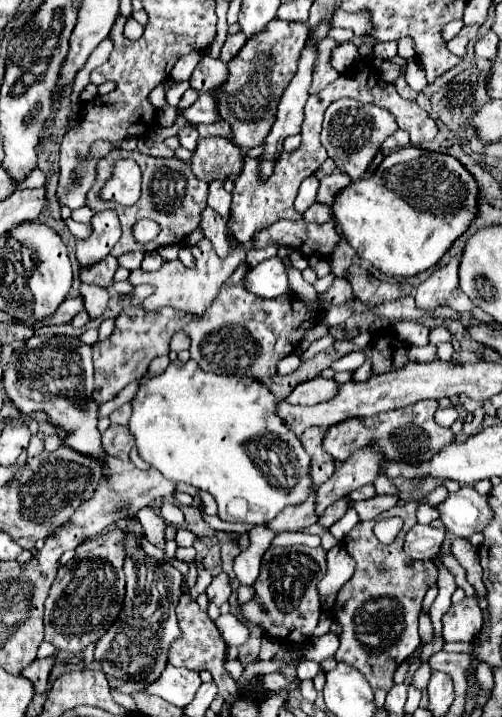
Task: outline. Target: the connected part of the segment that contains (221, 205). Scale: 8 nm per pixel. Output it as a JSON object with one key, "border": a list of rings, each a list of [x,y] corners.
{"border":[[[211,181],[209,183],[209,207],[215,209],[223,219],[229,217],[231,207],[231,195],[223,189],[223,181]]]}

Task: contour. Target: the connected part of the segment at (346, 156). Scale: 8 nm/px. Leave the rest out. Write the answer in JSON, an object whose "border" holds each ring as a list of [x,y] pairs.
{"border":[[[343,97],[335,101],[333,105],[327,107],[325,111],[325,121],[323,121],[323,131],[321,131],[321,143],[327,149],[329,157],[335,161],[337,169],[347,173],[353,181],[361,179],[373,157],[377,155],[381,143],[397,129],[397,123],[393,115],[385,109],[379,109],[375,105],[365,105],[355,99]]]}

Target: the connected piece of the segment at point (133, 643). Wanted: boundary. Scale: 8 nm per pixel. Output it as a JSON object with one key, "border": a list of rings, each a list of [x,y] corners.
{"border":[[[125,535],[127,559],[127,597],[123,601],[123,613],[115,625],[97,641],[95,661],[103,665],[103,673],[109,679],[121,679],[131,683],[153,683],[167,667],[167,651],[175,637],[179,637],[179,627],[175,619],[175,607],[181,595],[181,575],[179,571],[157,559],[147,559],[141,549],[141,537]]]}

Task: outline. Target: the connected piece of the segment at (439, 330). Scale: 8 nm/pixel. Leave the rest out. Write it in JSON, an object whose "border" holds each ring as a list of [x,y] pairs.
{"border":[[[433,327],[429,331],[429,343],[433,343],[433,345],[437,345],[441,341],[449,341],[449,339],[451,339],[451,333],[445,327]]]}

